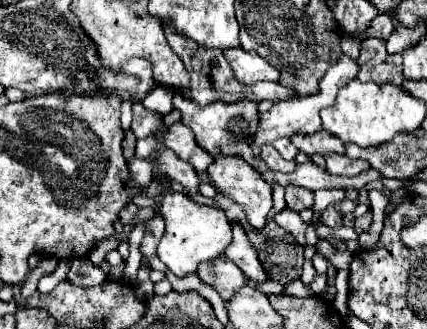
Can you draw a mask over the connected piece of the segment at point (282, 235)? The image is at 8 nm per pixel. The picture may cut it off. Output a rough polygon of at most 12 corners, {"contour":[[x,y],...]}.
{"contour":[[274,219],[246,231],[274,281],[302,275],[304,247]]}

